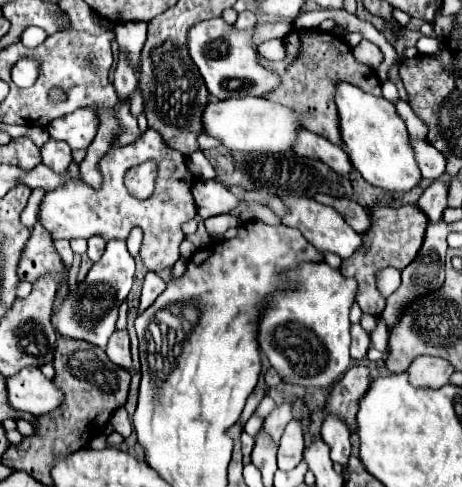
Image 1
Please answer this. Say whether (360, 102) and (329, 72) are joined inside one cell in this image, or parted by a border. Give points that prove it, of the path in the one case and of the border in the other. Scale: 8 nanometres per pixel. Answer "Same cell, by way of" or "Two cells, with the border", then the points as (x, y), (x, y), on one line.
Two cells, with the border (346, 150), (346, 145), (342, 142), (340, 123), (338, 122), (338, 109), (334, 102), (337, 85), (340, 82), (347, 82), (365, 93), (382, 97)

